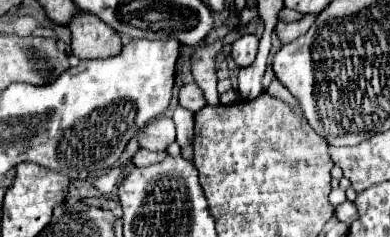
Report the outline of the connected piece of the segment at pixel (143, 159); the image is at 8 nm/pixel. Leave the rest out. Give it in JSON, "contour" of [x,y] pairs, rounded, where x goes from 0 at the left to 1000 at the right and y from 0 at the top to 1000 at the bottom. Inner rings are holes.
{"contour":[[[356,629],[346,654],[341,654],[341,696],[346,705],[377,705],[377,696],[392,696],[392,688],[408,688],[428,662],[428,637],[377,637],[377,629]]]}

